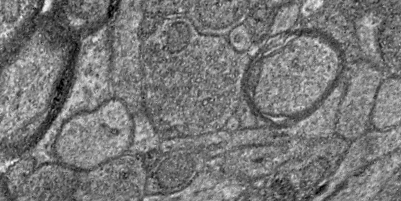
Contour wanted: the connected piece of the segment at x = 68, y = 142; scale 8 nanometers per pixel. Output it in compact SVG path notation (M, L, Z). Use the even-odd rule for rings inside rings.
M112 98L92 112L81 112L66 121L54 144L59 163L78 170L92 170L129 151L134 123L127 106Z

